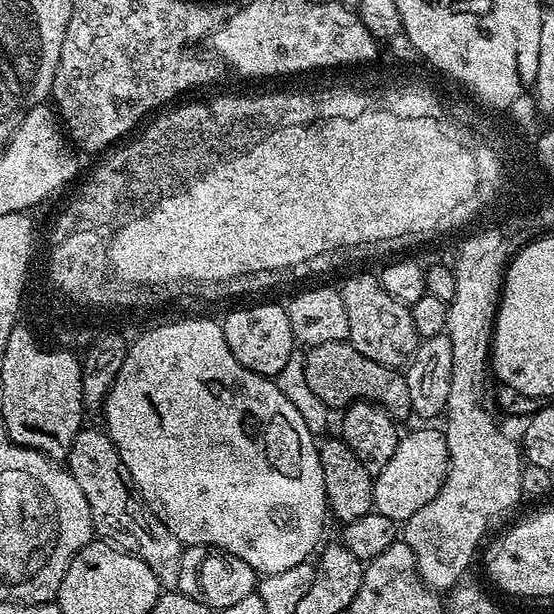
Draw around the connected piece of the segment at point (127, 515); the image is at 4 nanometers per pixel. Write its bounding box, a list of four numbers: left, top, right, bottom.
[67,427,182,590]

